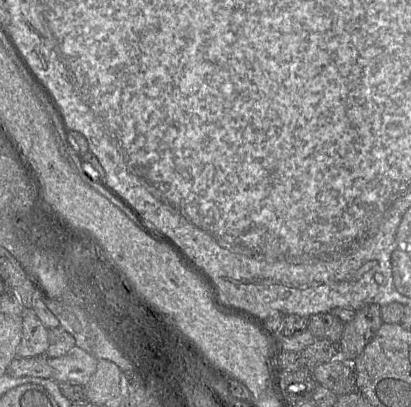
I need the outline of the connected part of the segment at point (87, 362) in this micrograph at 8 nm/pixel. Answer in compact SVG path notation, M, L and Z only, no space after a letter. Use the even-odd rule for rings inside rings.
M76 345L65 355L46 360L52 368L52 379L57 382L77 383L83 386L96 371L98 363L94 356Z

